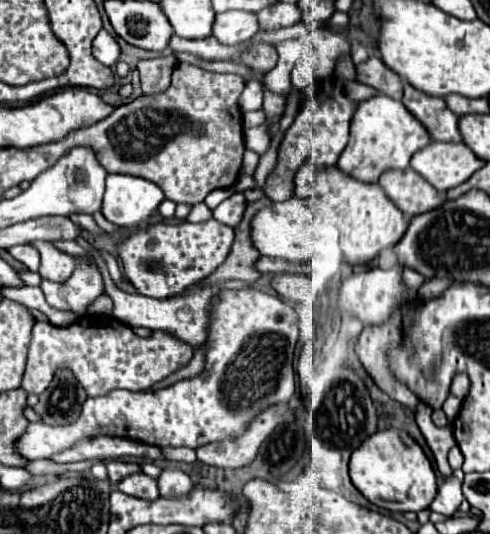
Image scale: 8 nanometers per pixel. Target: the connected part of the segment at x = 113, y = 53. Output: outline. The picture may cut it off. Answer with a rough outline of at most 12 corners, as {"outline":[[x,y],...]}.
{"outline":[[102,30],[92,54],[104,66],[114,66],[120,56],[116,40]]}

